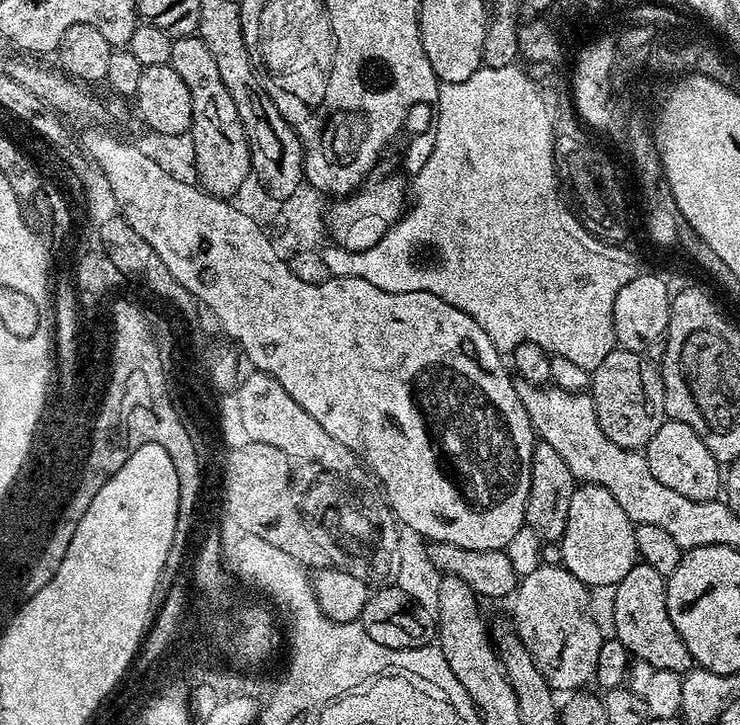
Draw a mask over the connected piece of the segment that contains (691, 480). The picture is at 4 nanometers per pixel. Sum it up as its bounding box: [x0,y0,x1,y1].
[646,419,721,502]

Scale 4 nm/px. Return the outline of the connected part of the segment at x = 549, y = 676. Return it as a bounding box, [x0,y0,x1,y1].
[512,563,604,691]

